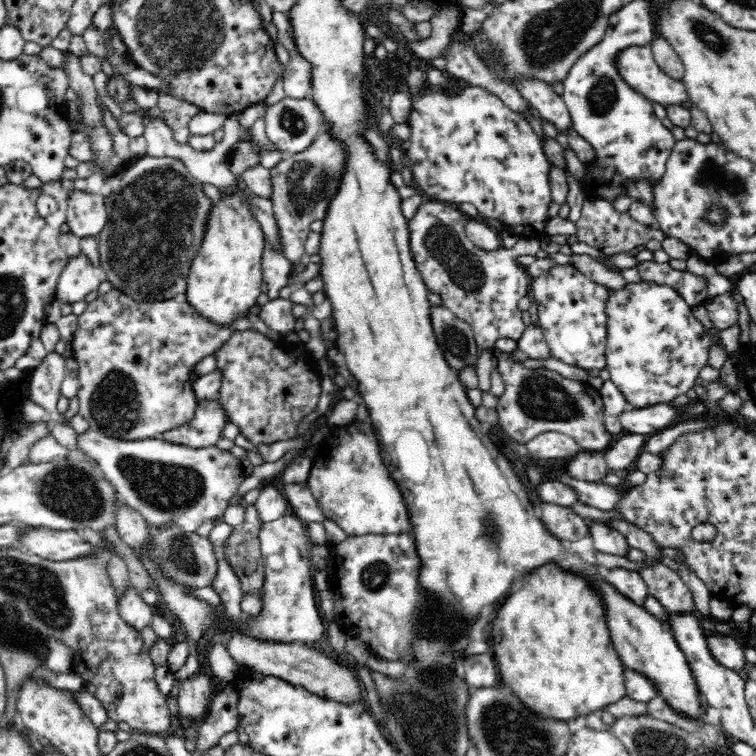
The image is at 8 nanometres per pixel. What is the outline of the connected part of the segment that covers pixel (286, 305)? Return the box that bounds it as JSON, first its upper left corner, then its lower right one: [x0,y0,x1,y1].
[259,299,295,338]

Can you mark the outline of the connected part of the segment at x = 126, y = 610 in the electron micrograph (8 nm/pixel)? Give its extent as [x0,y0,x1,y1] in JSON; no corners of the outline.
[119,586,156,634]

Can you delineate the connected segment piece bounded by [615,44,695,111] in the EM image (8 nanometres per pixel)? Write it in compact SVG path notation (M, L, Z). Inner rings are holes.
M650 44L648 46L628 46L626 50L622 50L622 54L618 54L618 59L615 60L615 68L618 68L618 72L622 73L622 77L626 79L630 87L646 97L648 101L659 104L664 109L682 107L690 111L695 107L683 81L670 78L654 62Z

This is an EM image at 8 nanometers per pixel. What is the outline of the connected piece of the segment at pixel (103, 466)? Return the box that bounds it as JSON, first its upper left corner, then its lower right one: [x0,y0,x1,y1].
[78,429,244,532]

